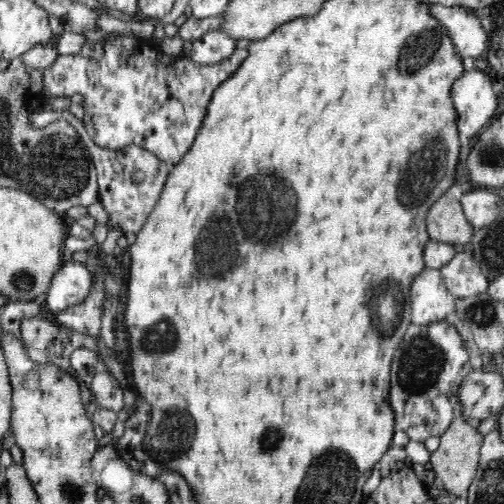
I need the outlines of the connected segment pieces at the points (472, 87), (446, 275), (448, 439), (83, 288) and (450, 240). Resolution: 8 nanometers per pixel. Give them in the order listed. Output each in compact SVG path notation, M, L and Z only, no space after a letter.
M482 70L464 71L452 84L449 96L457 114L462 150L472 148L473 139L496 114L498 97L492 91L490 75Z
M468 249L464 250L464 254L456 253L450 262L447 262L444 266L441 266L441 275L443 281L445 282L446 287L450 294L453 294L456 298L468 298L473 295L486 293L489 287L489 281L491 277L487 276L483 270L480 268L480 263L474 258L473 254L468 253Z
M463 416L453 420L449 428L440 436L440 447L432 449L430 464L436 476L444 483L446 493L460 497L468 493L468 486L474 482L475 474L479 468L480 452L483 439L479 430L468 424Z
M70 261L64 264L48 286L43 301L48 312L55 316L69 306L80 303L92 288L92 273L80 261Z
M455 189L445 191L430 207L426 217L429 238L451 245L468 245L473 226L463 213L460 195Z

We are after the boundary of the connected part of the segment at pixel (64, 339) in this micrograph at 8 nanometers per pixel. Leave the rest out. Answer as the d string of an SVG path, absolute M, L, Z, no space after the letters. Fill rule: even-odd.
M28 316L22 320L22 343L32 362L59 366L72 376L76 376L70 362L74 350L90 349L100 359L95 336L71 331L41 316Z

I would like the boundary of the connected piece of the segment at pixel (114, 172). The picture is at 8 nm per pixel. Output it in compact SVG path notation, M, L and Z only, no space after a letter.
M74 116L72 126L76 126L76 132L93 158L97 170L99 202L108 212L108 231L118 226L123 234L127 232L137 234L155 209L160 194L163 193L164 184L168 174L171 173L171 165L141 146L124 145L118 150L99 147L85 129L84 121Z

